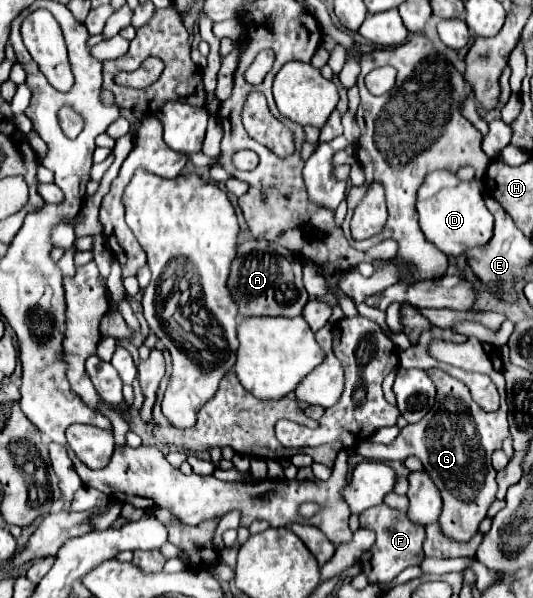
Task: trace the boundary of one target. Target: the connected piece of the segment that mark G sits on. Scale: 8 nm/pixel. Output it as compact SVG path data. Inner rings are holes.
M429 370L429 376L437 386L435 408L429 410L421 422L405 426L393 444L383 446L367 440L357 446L357 454L373 460L405 460L409 456L421 458L423 468L431 474L443 496L443 512L439 516L443 534L465 542L475 536L479 522L485 518L489 504L495 500L497 484L491 454L501 448L503 438L509 434L507 404L501 394L501 408L497 412L485 412L473 402L463 382L441 370Z

